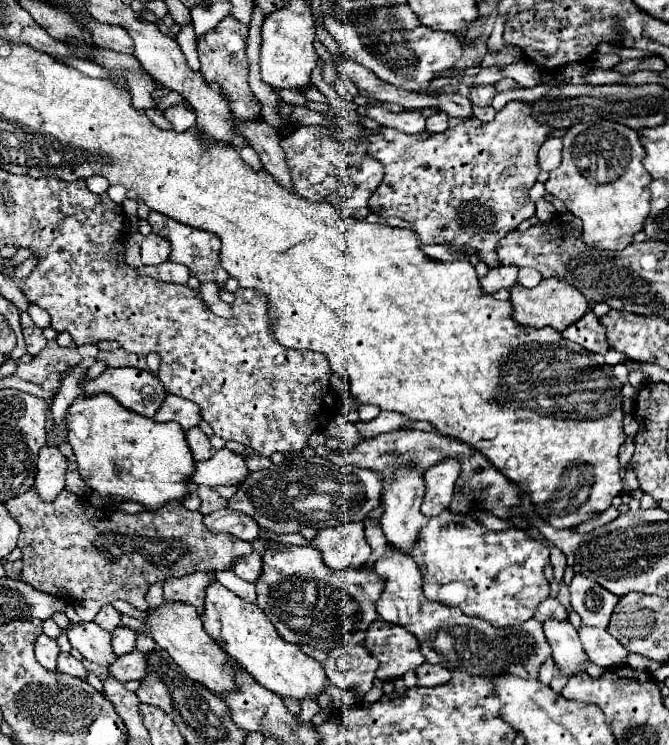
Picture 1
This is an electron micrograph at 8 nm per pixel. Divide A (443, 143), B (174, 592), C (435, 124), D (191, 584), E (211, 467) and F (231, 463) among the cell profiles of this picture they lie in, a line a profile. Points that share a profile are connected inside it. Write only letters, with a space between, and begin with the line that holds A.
A
B D
C
E F

